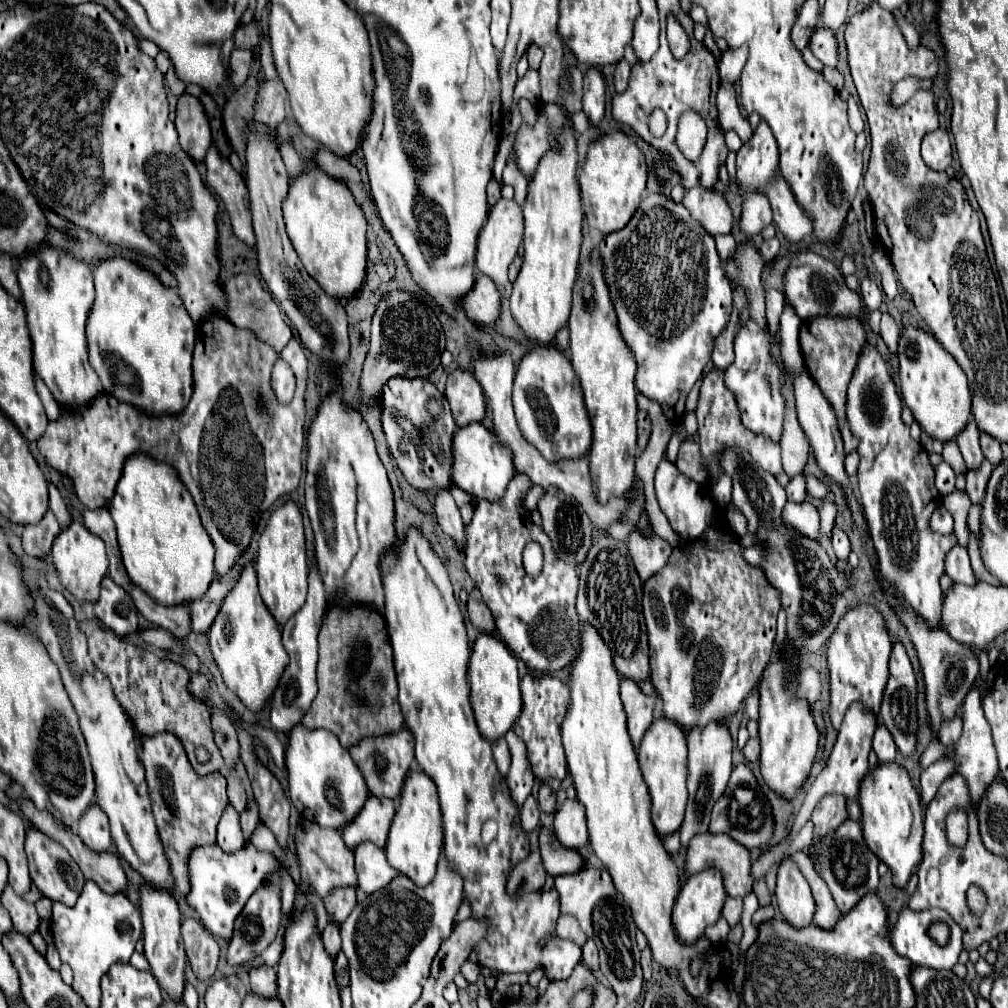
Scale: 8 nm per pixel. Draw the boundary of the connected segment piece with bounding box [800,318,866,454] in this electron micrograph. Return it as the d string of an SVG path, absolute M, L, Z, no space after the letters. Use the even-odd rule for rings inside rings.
M818 318L818 320L810 320L808 324L804 322L802 332L800 332L800 344L802 344L806 370L816 380L822 394L826 396L826 400L832 404L832 408L836 412L846 454L854 452L856 446L858 446L858 442L854 440L854 436L852 436L852 432L848 428L848 422L846 422L846 388L850 384L850 376L852 376L852 372L856 368L856 362L858 362L858 356L862 352L864 342L866 342L866 330L856 320Z

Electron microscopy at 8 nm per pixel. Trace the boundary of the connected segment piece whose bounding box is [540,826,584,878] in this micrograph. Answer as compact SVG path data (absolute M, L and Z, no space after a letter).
M544 826L540 828L540 854L542 854L542 864L546 872L554 878L562 874L574 874L584 866L582 856L574 850L562 848L554 832Z

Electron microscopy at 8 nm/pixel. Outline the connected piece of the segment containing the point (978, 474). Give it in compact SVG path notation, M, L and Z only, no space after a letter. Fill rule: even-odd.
M984 460L980 464L980 468L968 470L968 474L966 474L966 492L968 492L968 496L970 496L970 500L974 504L980 504L982 502L986 484L990 480L990 474L992 474L992 464L988 460Z

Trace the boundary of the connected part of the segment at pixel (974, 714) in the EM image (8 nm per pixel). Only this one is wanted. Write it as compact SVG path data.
M972 688L964 700L962 706L962 736L954 748L954 762L958 764L958 774L962 774L968 782L970 788L970 796L972 796L972 806L978 804L978 800L982 798L982 792L988 788L988 784L994 782L994 778L998 778L1000 770L998 770L998 758L996 758L996 748L992 742L992 734L990 734L990 726L984 718L984 710L982 710L982 696L978 688Z

